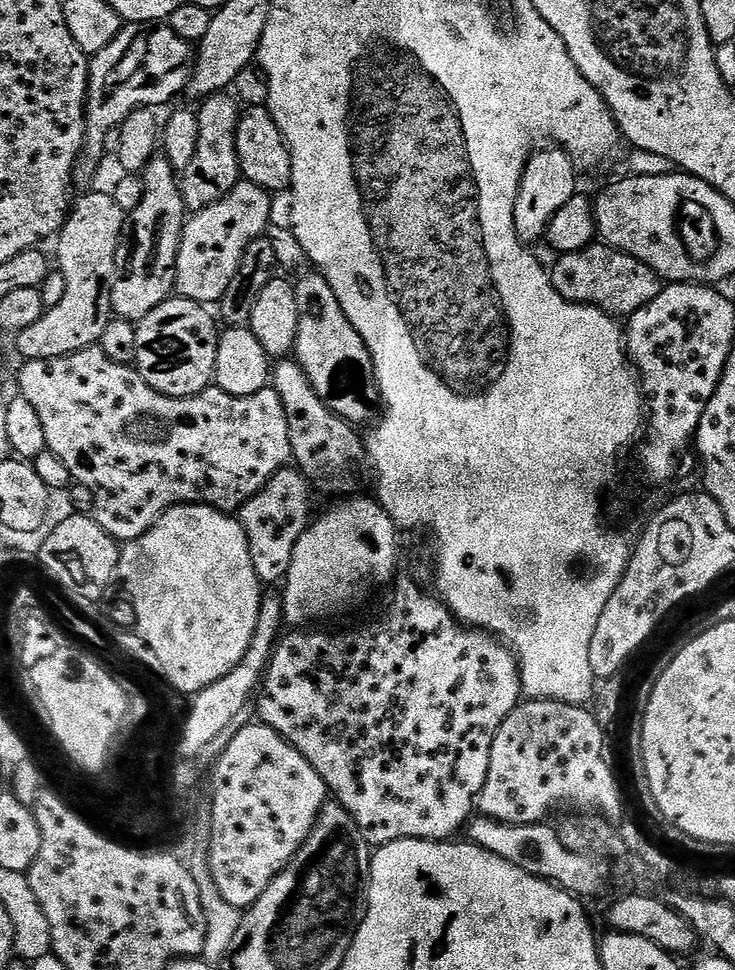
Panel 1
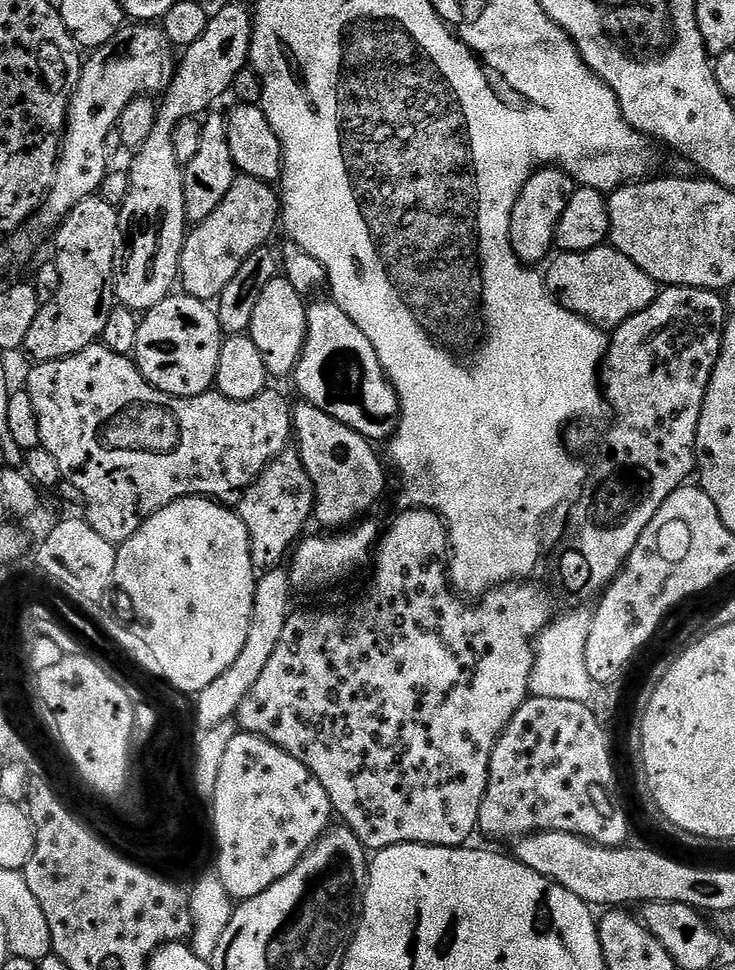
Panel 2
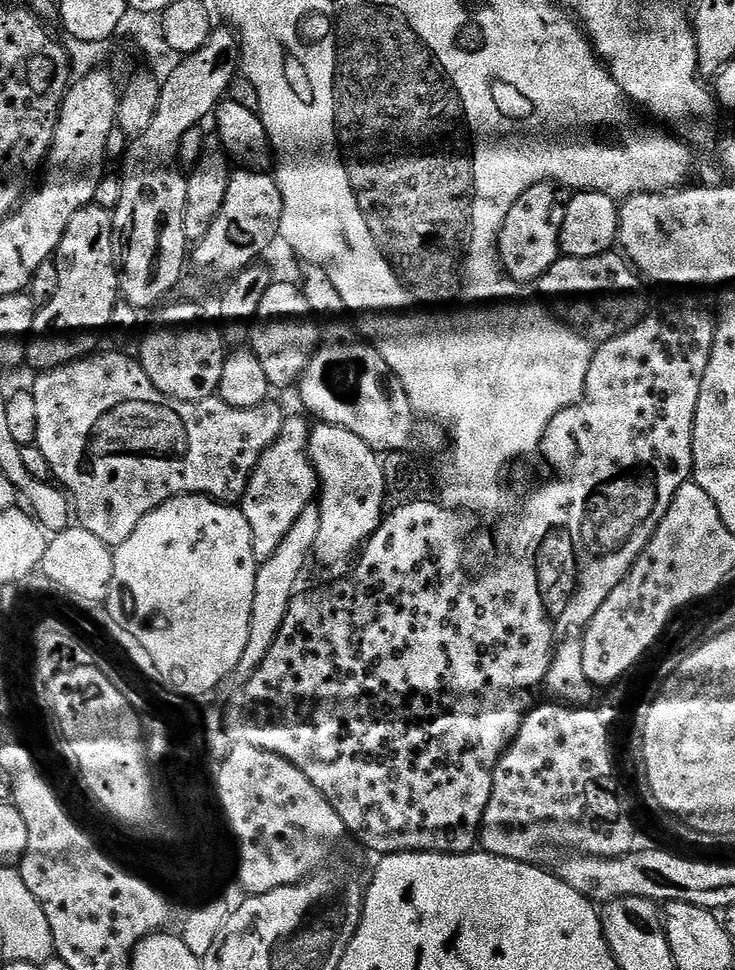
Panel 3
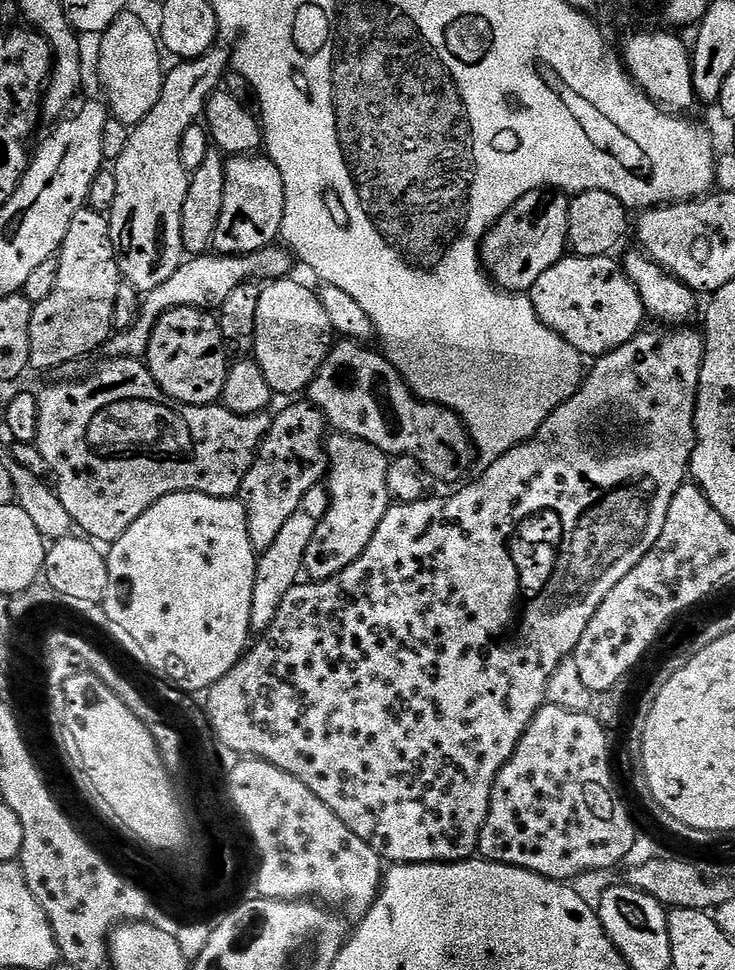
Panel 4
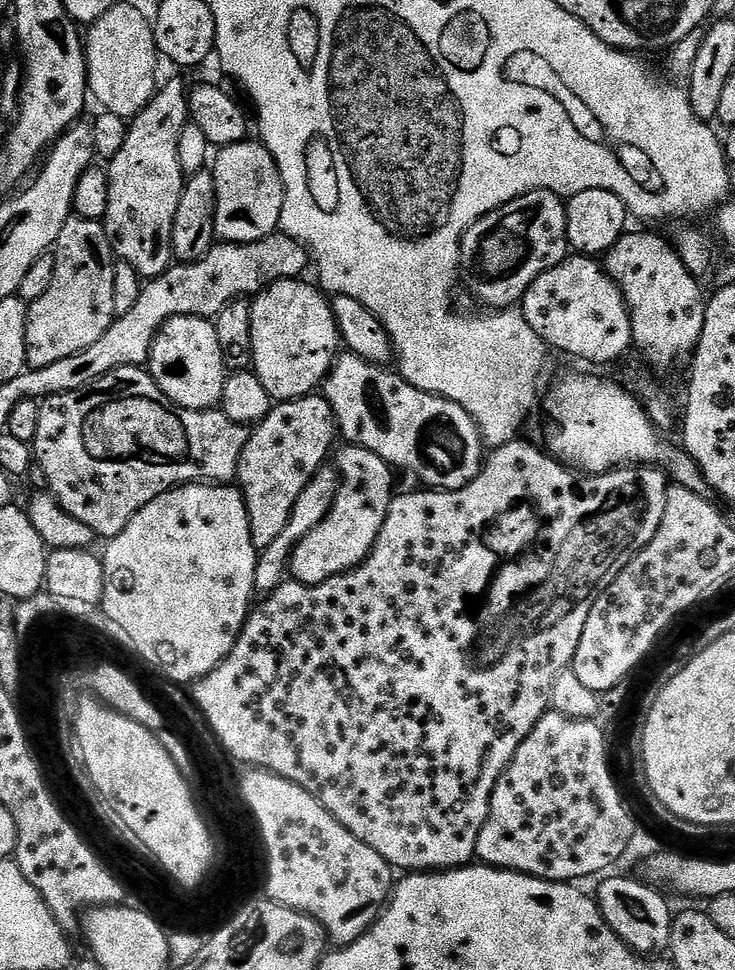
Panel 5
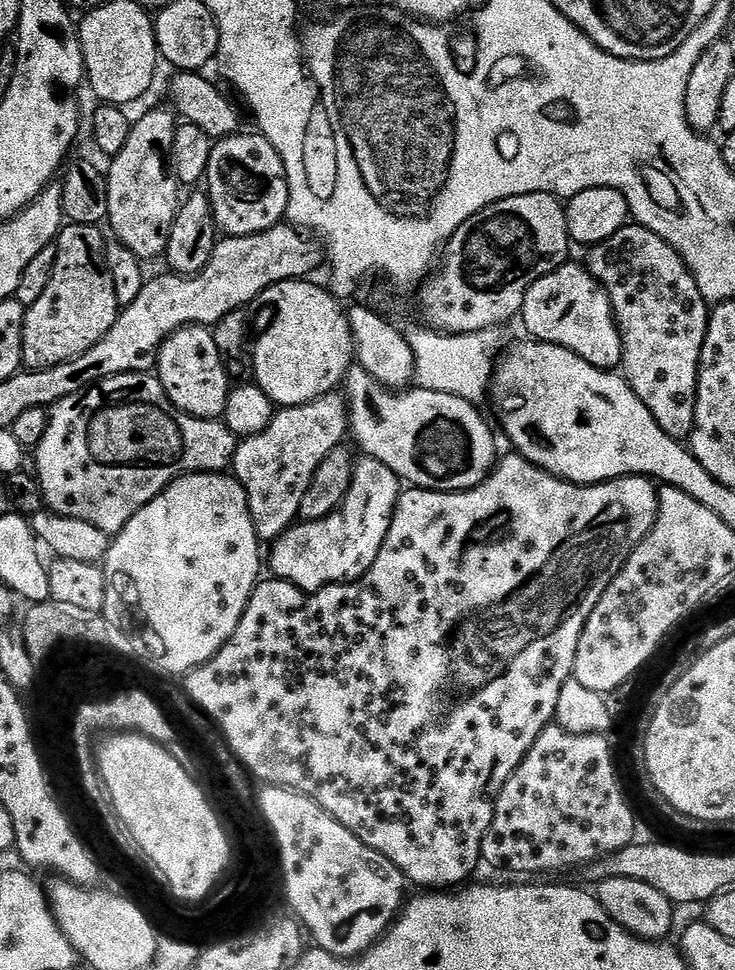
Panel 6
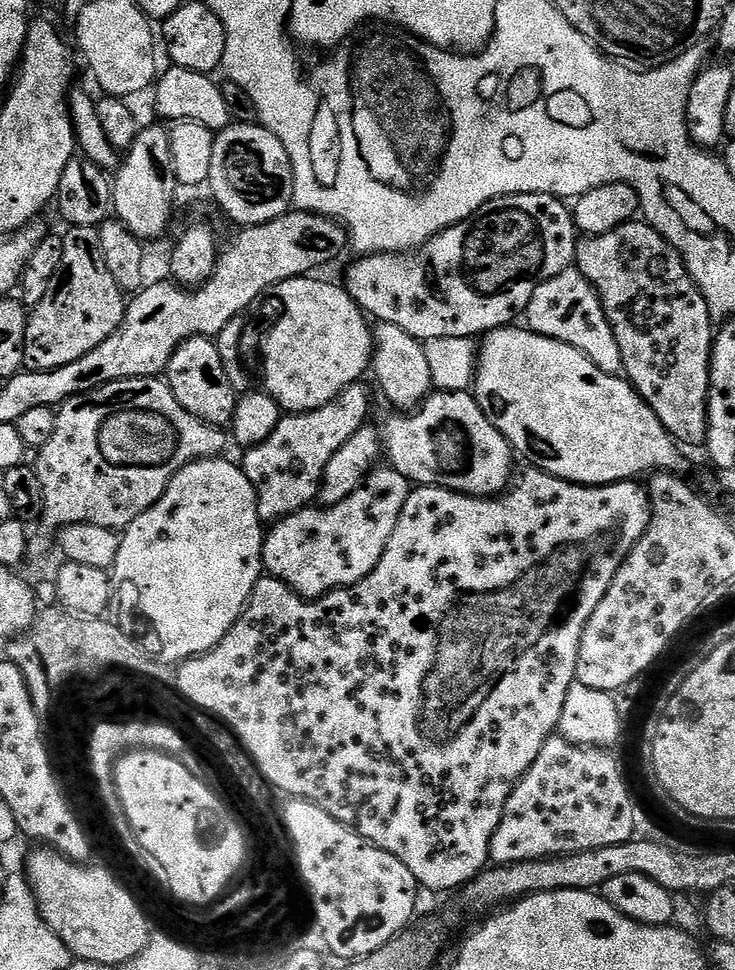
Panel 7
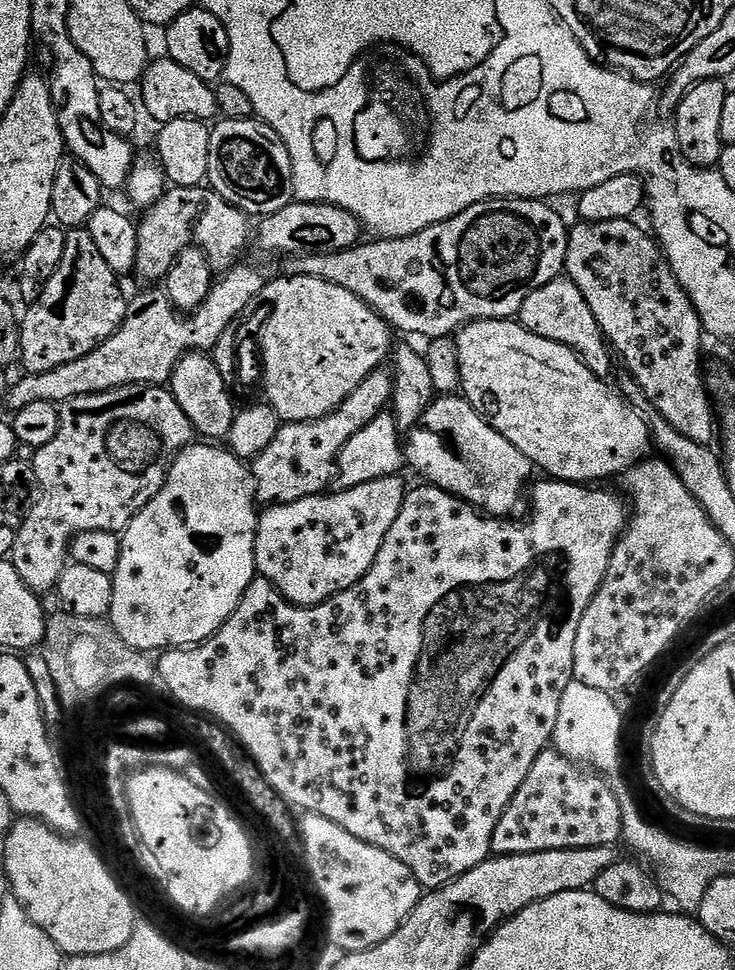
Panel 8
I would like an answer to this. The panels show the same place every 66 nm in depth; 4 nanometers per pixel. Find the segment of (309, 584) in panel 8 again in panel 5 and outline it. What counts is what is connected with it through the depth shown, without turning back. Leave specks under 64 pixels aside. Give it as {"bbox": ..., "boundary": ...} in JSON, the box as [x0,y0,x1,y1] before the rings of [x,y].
{"bbox":[290,443,392,584],"boundary":[[[345,443],[343,447],[340,453],[335,453],[334,464],[340,473],[340,488],[332,508],[324,521],[314,526],[314,530],[297,543],[292,552],[290,576],[301,584],[321,584],[358,567],[372,554],[374,542],[392,509],[392,465],[357,444]]]}

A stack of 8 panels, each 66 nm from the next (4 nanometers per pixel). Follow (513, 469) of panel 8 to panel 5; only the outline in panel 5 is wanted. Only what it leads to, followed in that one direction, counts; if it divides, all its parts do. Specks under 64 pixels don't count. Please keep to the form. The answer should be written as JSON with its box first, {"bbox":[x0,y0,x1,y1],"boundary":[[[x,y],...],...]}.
{"bbox":[322,350,486,492],"boundary":[[[349,350],[337,355],[336,363],[322,385],[322,394],[334,410],[339,435],[349,444],[357,444],[378,454],[378,458],[391,464],[393,469],[413,472],[424,483],[421,485],[429,489],[453,492],[474,482],[486,459],[486,445],[474,418],[470,418],[458,402],[418,390],[413,384],[408,384],[399,371],[392,369],[391,372],[390,369],[364,361]]]}

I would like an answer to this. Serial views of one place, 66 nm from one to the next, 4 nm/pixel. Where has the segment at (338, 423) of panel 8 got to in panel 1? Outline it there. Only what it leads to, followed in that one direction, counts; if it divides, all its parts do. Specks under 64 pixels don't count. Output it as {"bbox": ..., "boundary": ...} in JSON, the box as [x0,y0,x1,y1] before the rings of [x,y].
{"bbox":[238,466,312,585],"boundary":[[[285,466],[283,470],[273,474],[270,482],[266,482],[261,492],[254,494],[254,498],[250,498],[241,506],[238,519],[248,539],[250,562],[254,562],[254,574],[260,579],[261,585],[279,585],[288,577],[294,546],[298,538],[302,538],[302,534],[308,529],[310,523],[308,511],[311,510],[312,504],[308,501],[308,492],[310,493],[310,485],[307,476],[295,466]]]}

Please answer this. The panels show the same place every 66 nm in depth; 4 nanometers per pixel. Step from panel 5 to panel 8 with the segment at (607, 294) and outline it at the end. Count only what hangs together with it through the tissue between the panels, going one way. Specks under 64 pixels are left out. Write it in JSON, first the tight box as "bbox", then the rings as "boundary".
{"bbox":[518,278,613,378],"boundary":[[[567,278],[551,280],[546,286],[536,288],[526,298],[518,313],[519,323],[526,330],[537,332],[542,338],[550,338],[580,355],[580,360],[601,378],[611,377],[613,353],[610,345],[604,339],[604,331],[598,326],[594,318],[594,310],[586,306],[586,298],[582,298],[582,290],[574,286],[574,282]]]}

